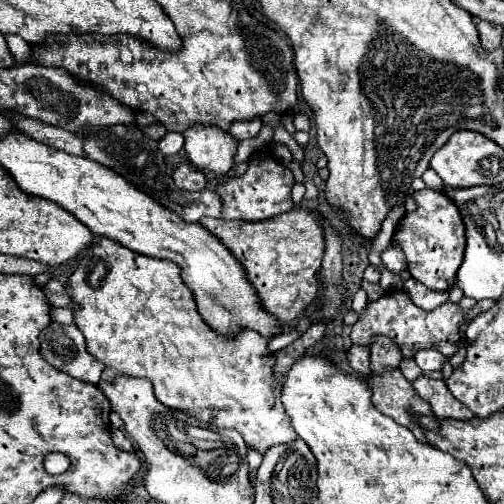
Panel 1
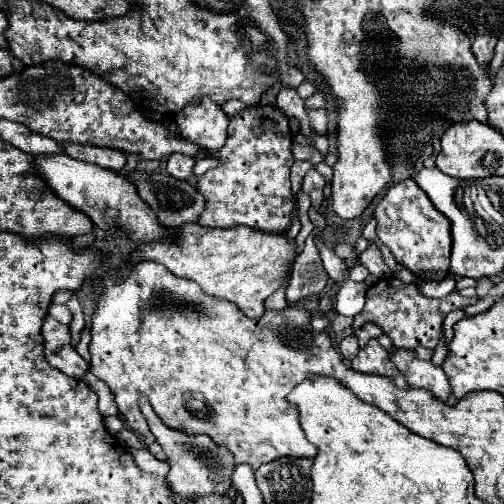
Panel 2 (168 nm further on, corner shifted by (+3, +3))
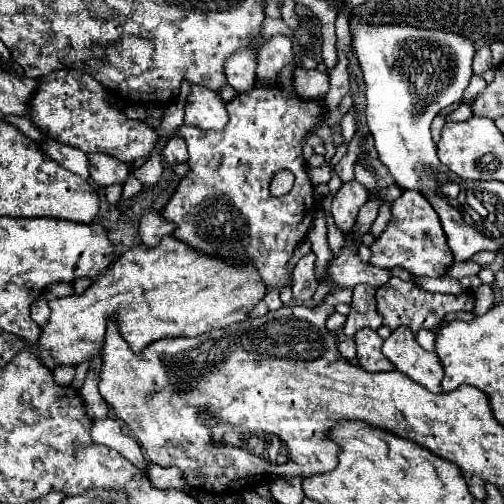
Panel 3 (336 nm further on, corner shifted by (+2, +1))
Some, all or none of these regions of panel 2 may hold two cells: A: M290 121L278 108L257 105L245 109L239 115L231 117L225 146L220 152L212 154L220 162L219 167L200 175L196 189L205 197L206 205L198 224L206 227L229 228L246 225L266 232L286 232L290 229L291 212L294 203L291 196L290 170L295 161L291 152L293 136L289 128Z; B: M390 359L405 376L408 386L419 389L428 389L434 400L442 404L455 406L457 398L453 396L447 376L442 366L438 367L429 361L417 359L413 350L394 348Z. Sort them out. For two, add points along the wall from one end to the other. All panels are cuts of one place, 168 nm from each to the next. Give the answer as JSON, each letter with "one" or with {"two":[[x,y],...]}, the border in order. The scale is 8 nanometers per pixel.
{"A":"one","B":"one"}

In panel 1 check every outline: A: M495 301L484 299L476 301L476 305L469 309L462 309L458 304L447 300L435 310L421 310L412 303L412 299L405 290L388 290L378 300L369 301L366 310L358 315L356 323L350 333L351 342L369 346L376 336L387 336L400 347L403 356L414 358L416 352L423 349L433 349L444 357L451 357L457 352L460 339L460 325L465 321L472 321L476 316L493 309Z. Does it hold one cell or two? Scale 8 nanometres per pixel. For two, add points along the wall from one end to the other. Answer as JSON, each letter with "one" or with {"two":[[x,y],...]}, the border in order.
{"A":"one"}

